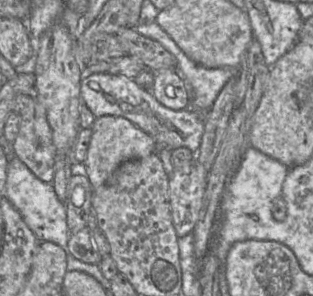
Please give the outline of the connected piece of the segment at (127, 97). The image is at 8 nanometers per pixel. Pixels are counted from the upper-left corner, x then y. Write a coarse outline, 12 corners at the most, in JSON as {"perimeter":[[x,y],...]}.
{"perimeter":[[90,74],[80,96],[96,118],[124,117],[158,147],[196,154],[204,121],[172,110],[131,78]]}

